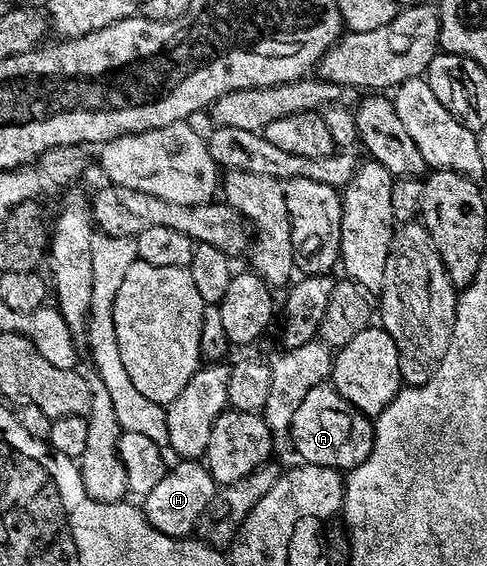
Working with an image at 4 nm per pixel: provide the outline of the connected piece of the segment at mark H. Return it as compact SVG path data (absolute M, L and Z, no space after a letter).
M178 460L167 469L166 475L144 497L140 509L152 525L164 536L173 538L189 538L195 533L198 521L207 517L208 511L214 504L216 483L208 472L205 461Z

